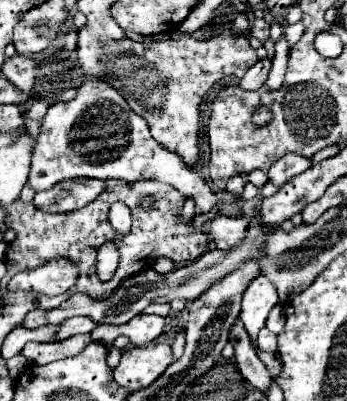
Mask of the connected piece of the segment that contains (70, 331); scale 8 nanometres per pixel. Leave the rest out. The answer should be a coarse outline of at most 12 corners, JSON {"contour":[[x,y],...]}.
{"contour":[[71,317],[61,323],[57,341],[77,333],[91,333],[99,323],[89,317]]}

